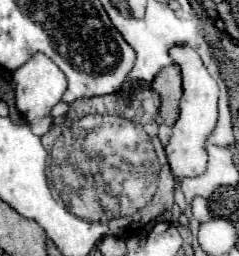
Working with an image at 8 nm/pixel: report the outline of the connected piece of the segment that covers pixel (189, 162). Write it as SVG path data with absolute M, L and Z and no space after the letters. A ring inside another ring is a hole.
M179 46L179 48L171 48L171 56L175 60L175 64L179 64L181 68L181 76L183 76L183 98L181 98L181 108L179 108L179 118L173 126L171 138L165 146L165 154L167 154L167 162L171 166L171 172L175 178L195 178L201 176L207 168L207 140L211 136L211 132L217 126L217 100L219 100L219 86L217 82L211 78L211 74L207 72L207 68L203 66L201 58L197 56L195 50L191 50L189 46Z

